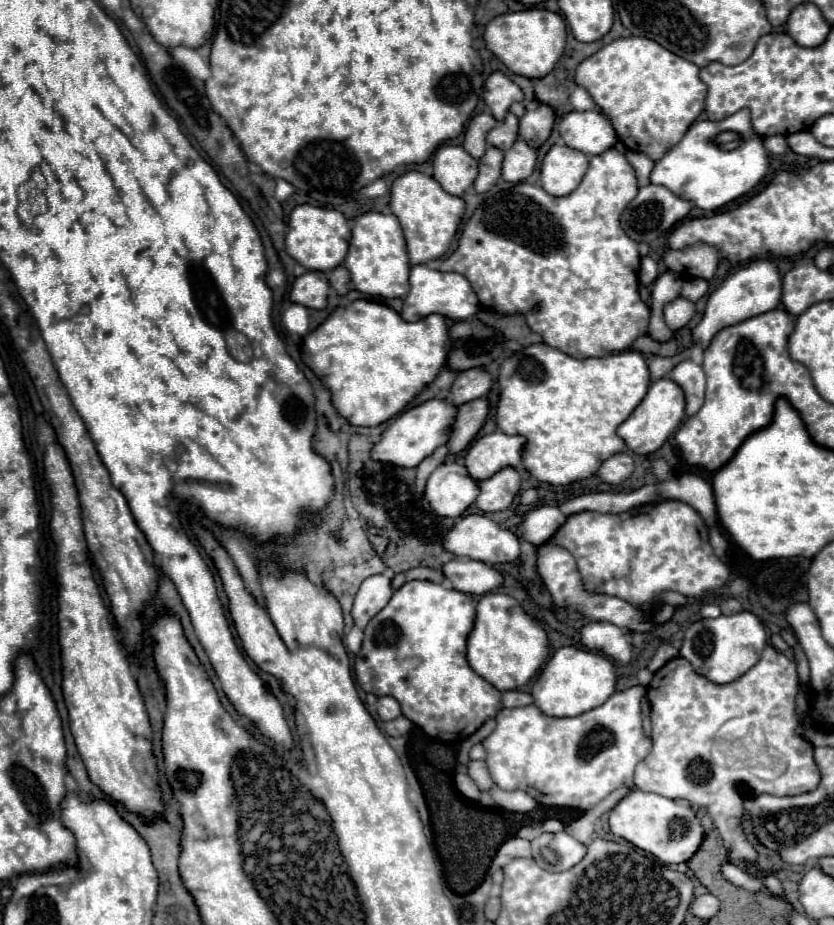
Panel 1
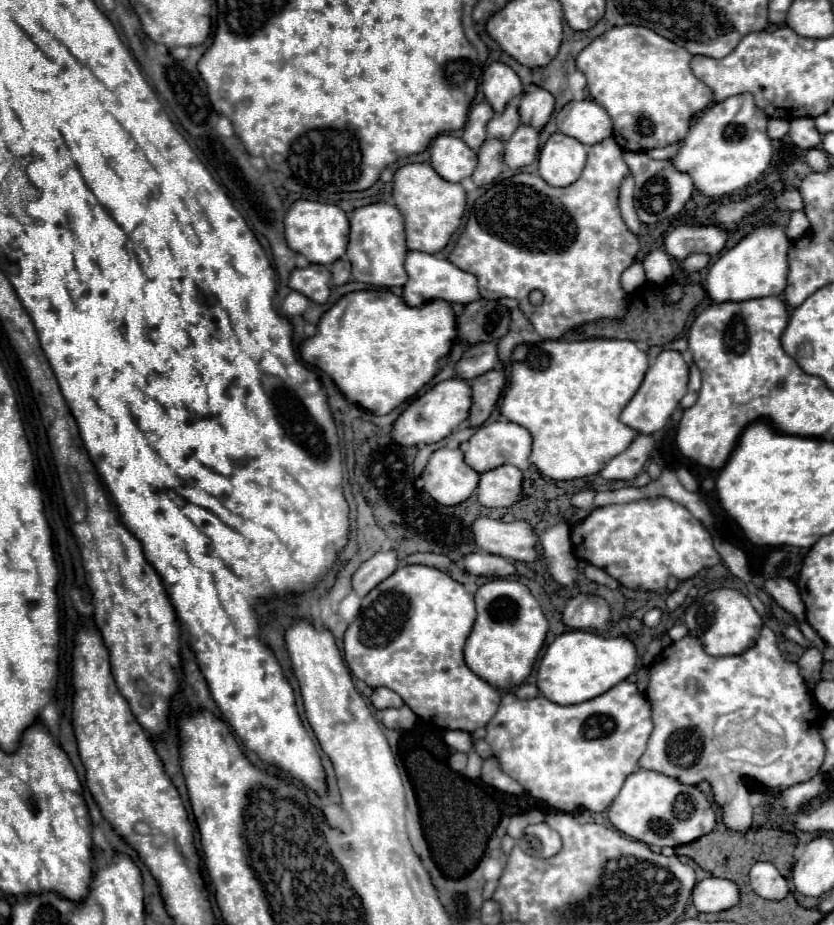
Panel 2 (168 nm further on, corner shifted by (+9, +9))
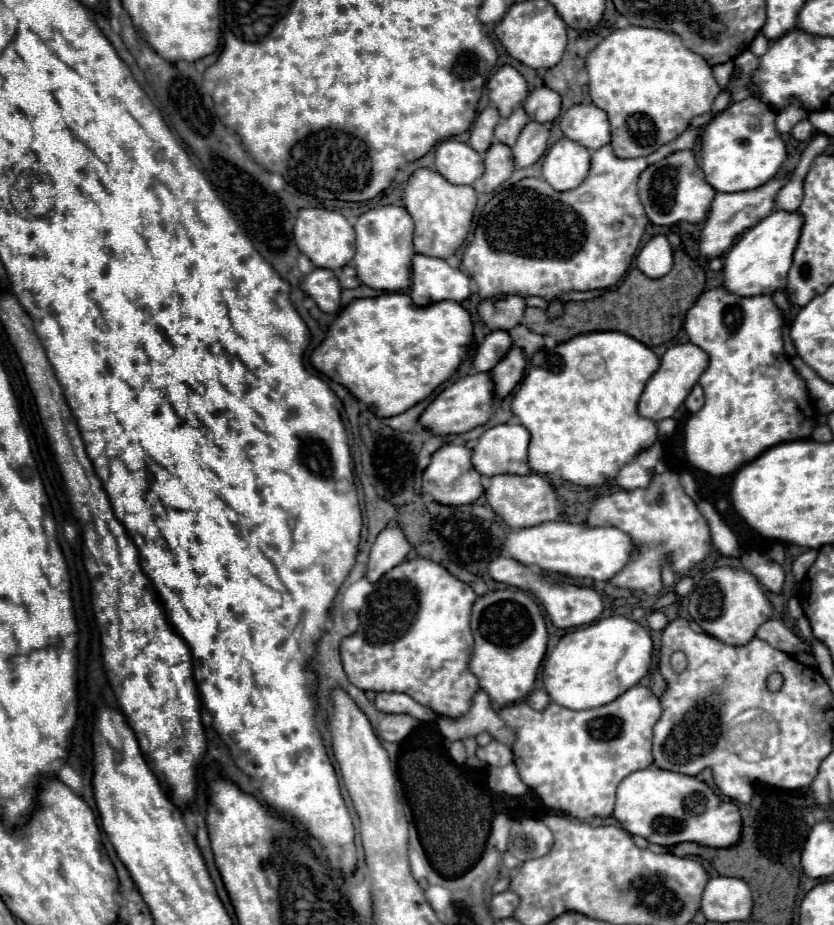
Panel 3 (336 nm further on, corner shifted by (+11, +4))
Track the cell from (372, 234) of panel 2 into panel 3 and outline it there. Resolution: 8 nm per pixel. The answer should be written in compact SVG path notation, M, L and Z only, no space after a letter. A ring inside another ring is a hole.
M381 206L373 208L357 218L355 238L357 238L357 254L353 264L357 268L357 276L365 286L385 292L399 292L411 286L411 258L413 250L413 220L411 214L403 206Z

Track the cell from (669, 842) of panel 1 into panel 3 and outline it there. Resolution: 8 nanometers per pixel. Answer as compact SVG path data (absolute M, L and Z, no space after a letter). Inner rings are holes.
M649 766L645 770L637 770L631 776L627 776L617 790L617 802L613 816L621 822L621 826L629 834L643 836L645 840L661 846L675 846L681 842L697 842L701 846L713 846L713 848L729 848L739 842L741 838L741 814L735 802L723 802L703 780L671 770L663 770L657 766Z

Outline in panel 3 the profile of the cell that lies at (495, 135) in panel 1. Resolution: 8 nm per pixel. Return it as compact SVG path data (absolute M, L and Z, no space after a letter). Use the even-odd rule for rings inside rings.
M519 108L519 110L515 110L509 118L505 118L505 120L499 122L499 126L495 128L495 138L497 138L499 142L507 144L507 146L513 146L515 140L517 140L517 136L519 136L519 132L523 130L523 126L525 126L527 122L529 122L527 112L523 112L523 108Z

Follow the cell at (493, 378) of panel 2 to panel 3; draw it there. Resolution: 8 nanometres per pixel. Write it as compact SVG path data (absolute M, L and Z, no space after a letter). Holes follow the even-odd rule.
M513 346L507 356L491 370L495 382L495 396L505 398L521 380L527 368L527 356L521 348Z

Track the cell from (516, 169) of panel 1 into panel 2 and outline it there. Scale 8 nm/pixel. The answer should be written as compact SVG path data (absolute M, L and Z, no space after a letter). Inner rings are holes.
M519 125L513 137L505 143L505 165L509 169L519 169L535 161L539 145L539 131L529 125Z

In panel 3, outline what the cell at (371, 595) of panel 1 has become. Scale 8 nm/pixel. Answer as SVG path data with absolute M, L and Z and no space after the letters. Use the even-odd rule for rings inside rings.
M385 526L379 532L377 540L373 542L369 564L367 564L367 578L371 582L377 582L385 572L401 564L409 550L411 544L407 542L403 530L399 526Z

